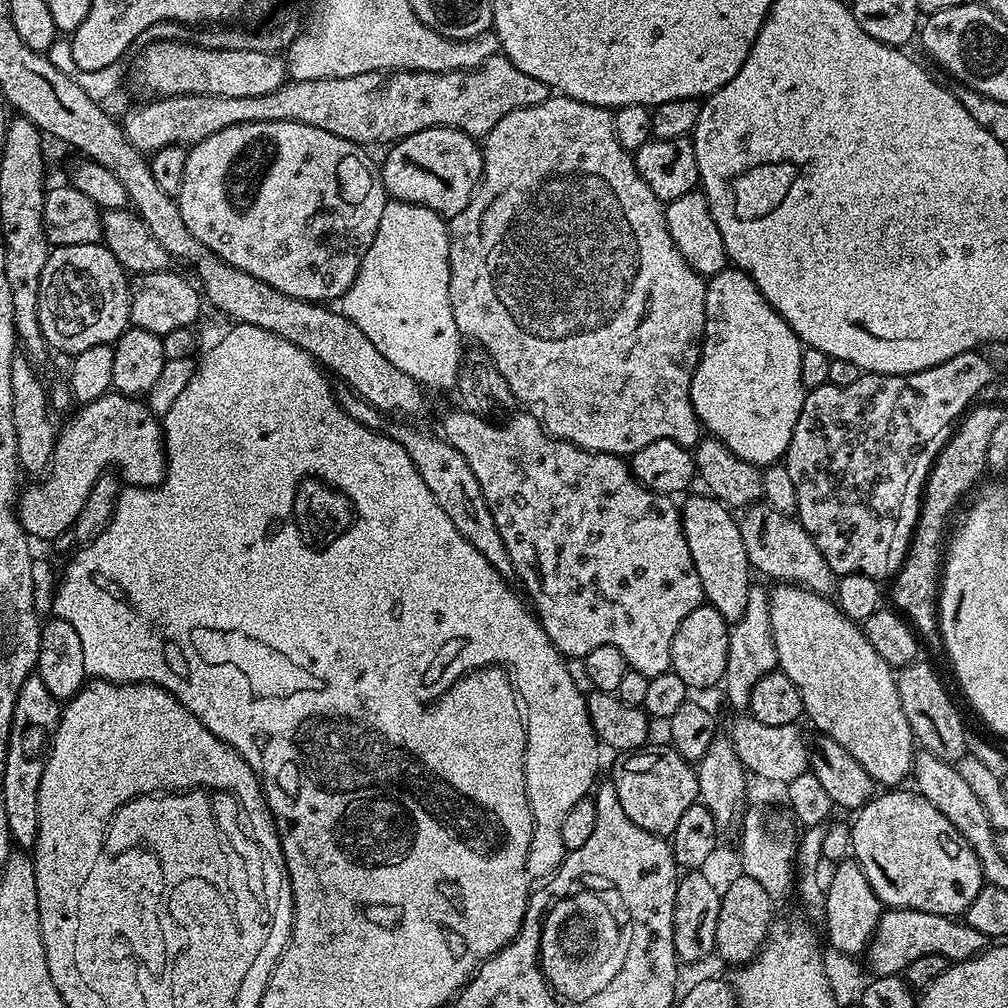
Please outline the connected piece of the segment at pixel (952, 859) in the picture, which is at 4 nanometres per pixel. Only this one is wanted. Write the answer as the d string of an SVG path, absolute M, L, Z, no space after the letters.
M884 790L873 795L872 799L855 813L856 821L851 821L852 850L851 855L860 865L862 874L866 874L866 882L874 890L881 905L888 908L909 908L919 912L929 912L939 916L959 917L968 909L970 902L978 898L978 894L986 883L982 874L982 866L978 854L950 826L950 818L946 814L938 814L930 802L915 790Z

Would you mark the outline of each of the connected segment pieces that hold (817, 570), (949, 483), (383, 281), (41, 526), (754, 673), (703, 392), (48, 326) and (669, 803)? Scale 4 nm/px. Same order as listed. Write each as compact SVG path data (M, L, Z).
M761 502L749 504L743 509L739 513L738 523L749 565L759 575L761 572L769 576L772 582L798 584L819 596L828 596L835 589L838 579L836 573L830 570L826 558L822 558L822 550L814 546L814 538L810 538L795 515L787 516L774 510L767 502Z
M973 407L955 425L948 441L936 455L936 461L932 463L932 468L928 472L928 480L924 483L924 495L920 498L920 516L916 520L916 527L912 530L904 564L891 581L893 584L890 600L893 600L891 603L903 613L925 645L941 643L938 627L938 585L942 575L942 549L945 547L946 540L940 535L943 534L952 511L954 516L957 509L961 507L960 499L968 491L971 493L981 483L980 475L988 468L990 438L1005 419L1006 412L1003 407Z
M389 199L382 210L382 222L374 242L363 258L354 282L342 297L342 311L366 334L384 358L414 377L423 387L451 389L460 372L464 344L450 306L449 236L445 217L426 206Z
M109 390L102 398L79 405L64 428L62 424L50 471L18 496L18 519L29 537L52 540L67 533L86 503L94 482L109 470L115 470L121 481L133 488L155 488L164 481L168 473L164 430L158 416L144 402L135 396Z
M754 586L750 590L750 598L746 598L746 610L737 624L731 625L728 634L728 657L726 670L722 681L724 696L733 704L736 710L747 709L754 686L758 680L777 671L778 650L774 646L774 634L770 624L769 589Z
M729 266L706 284L706 326L700 361L692 375L690 402L703 431L722 441L738 458L757 466L775 464L788 451L806 390L798 374L802 341L766 302L758 286L740 268Z
M103 243L79 244L78 246L53 247L46 258L46 270L42 270L42 286L38 302L38 316L44 341L53 349L67 354L90 350L99 344L115 345L116 340L130 327L129 273L110 254Z
M645 746L615 758L617 760L612 768L610 783L618 790L618 802L622 802L626 818L630 818L634 826L642 826L642 830L650 834L671 837L674 826L678 826L682 818L682 813L697 803L700 791L696 768L671 746Z

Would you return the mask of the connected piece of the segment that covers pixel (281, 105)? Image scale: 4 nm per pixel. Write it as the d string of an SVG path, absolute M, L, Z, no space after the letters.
M497 54L491 56L482 62L476 68L466 68L458 72L409 72L407 70L377 70L375 72L363 72L362 74L354 74L346 78L338 78L337 76L327 76L321 80L301 80L299 78L289 79L278 90L274 90L274 94L261 94L259 98L222 98L221 96L207 96L206 94L186 94L185 96L161 96L159 98L149 99L147 102L140 102L137 108L129 110L125 116L122 116L122 127L124 133L128 135L128 140L142 154L155 154L162 152L171 144L179 144L181 146L191 146L202 142L206 138L210 138L212 134L218 134L218 130L226 130L228 126L238 126L239 124L249 124L250 122L302 122L306 126L314 126L318 130L326 130L326 134L334 134L343 140L349 140L361 146L369 146L368 144L384 144L383 146L391 145L397 140L406 138L410 134L418 134L418 130L430 130L431 128L456 128L459 132L465 132L467 136L473 138L483 138L487 136L490 130L494 130L494 126L506 114L510 114L510 110L518 110L526 106L538 106L542 102L546 102L550 95L550 89L546 86L546 82L538 82L538 78L530 78L530 74L522 74L522 70L518 70L518 66L514 66L514 62L510 62L507 56Z

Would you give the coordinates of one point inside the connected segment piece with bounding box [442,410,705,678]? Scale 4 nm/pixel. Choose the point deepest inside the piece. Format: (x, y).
(604, 560)

